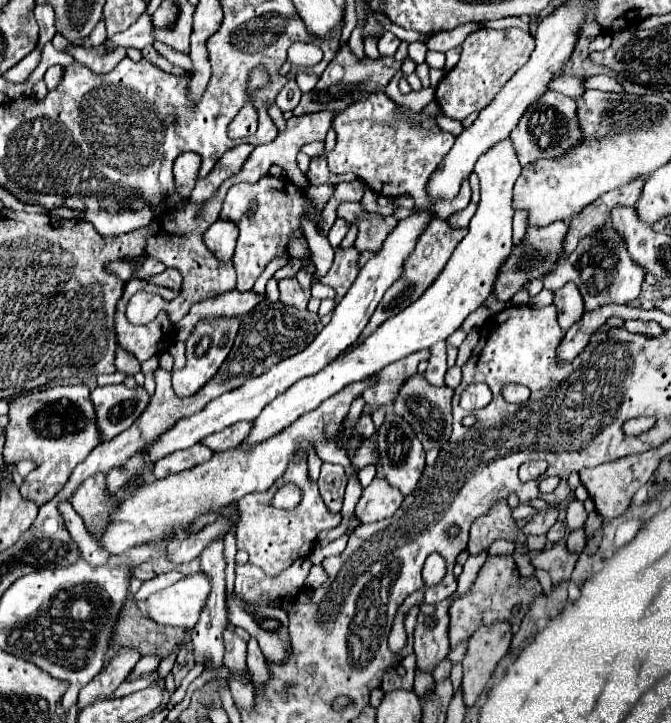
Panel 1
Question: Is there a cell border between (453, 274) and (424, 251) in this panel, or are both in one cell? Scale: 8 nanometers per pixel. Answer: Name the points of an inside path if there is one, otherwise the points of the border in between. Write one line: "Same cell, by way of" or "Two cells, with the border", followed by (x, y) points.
Two cells, with the border (427, 289), (431, 287), (431, 284), (435, 282), (439, 274), (445, 269), (449, 258), (453, 255), (454, 249), (459, 244)

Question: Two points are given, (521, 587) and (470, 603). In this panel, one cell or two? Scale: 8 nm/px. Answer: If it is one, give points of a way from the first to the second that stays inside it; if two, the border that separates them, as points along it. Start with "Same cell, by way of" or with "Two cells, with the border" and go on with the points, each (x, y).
Same cell, by way of (495, 590)

